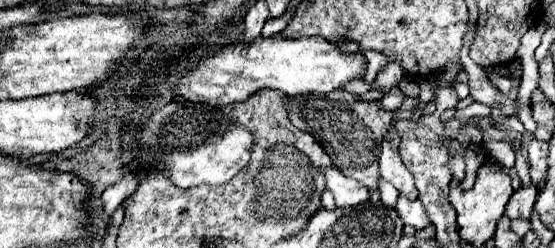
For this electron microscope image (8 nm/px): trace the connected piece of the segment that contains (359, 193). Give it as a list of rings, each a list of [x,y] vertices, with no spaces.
[[[334,166],[322,168],[322,172],[326,176],[326,188],[332,190],[332,194],[336,198],[336,206],[340,206],[340,208],[356,206],[356,204],[362,204],[362,202],[366,202],[370,198],[370,192],[368,192],[366,186],[362,186],[354,178],[344,176]]]

